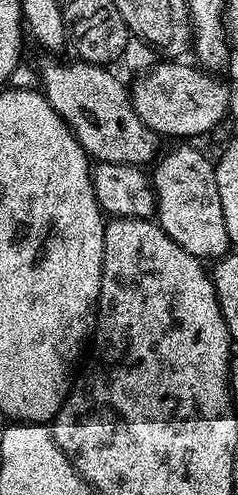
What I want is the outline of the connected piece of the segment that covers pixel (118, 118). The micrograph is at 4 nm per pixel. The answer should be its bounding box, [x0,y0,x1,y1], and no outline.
[39,57,158,167]

